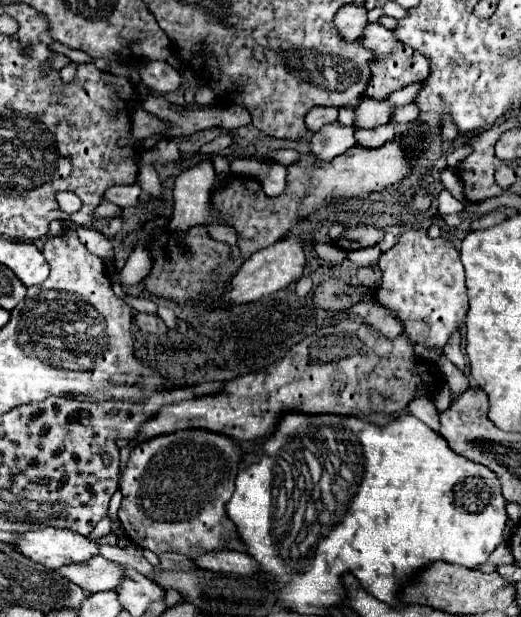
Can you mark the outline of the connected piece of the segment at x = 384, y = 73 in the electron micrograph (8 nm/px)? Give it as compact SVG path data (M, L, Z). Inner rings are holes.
M378 22L366 24L364 36L360 36L358 44L362 44L364 48L370 48L376 54L376 60L370 62L372 76L370 76L368 88L366 88L362 98L384 100L390 92L400 90L400 88L404 88L408 84L414 84L414 82L422 82L428 76L428 60L424 56L420 56L414 48L408 48L408 46L400 44L400 40Z

